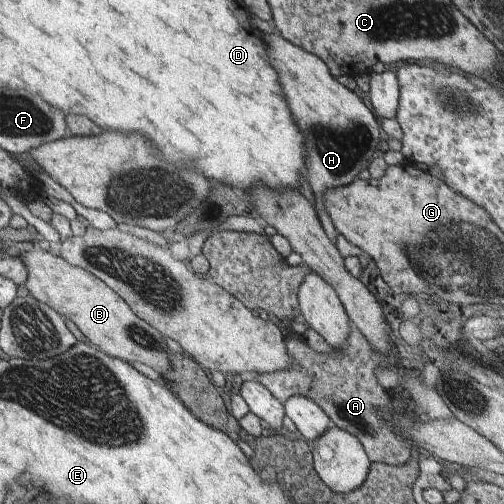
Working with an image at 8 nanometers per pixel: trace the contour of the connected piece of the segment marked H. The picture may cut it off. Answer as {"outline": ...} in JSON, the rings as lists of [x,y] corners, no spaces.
{"outline":[[[265,34],[270,64],[278,72],[278,82],[286,96],[286,106],[296,118],[300,132],[306,138],[305,177],[314,191],[315,212],[328,239],[336,246],[335,230],[326,206],[324,194],[338,186],[347,186],[358,178],[378,155],[383,133],[375,117],[364,102],[352,91],[332,77],[328,66],[318,57],[291,44],[281,34]]]}

